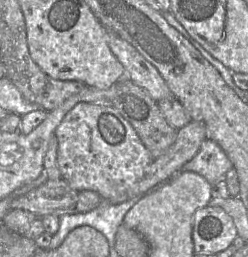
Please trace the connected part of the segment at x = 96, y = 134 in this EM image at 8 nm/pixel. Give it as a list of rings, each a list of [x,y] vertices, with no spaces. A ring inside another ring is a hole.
[[[77,103],[56,128],[55,137],[61,178],[74,190],[95,191],[103,200],[114,199],[136,185],[153,160],[132,125],[111,104]]]

